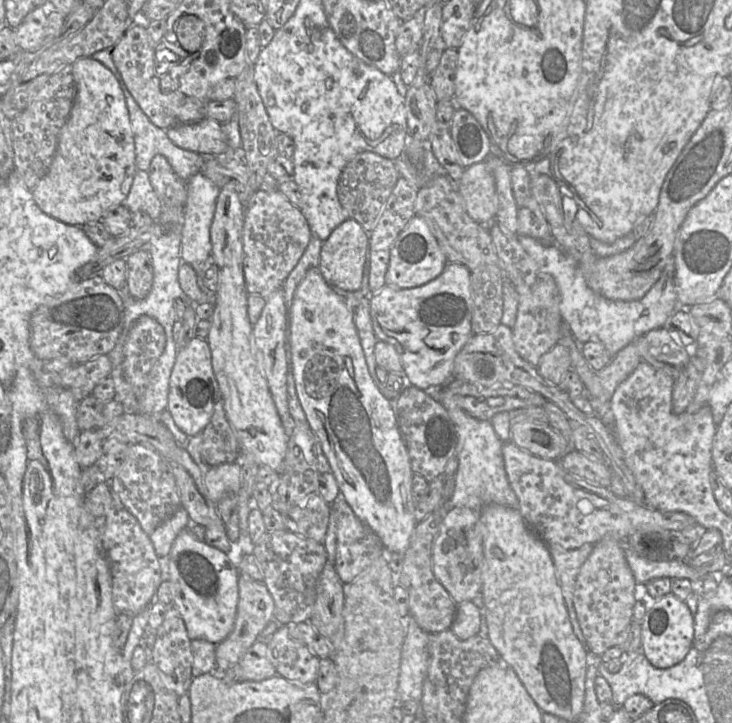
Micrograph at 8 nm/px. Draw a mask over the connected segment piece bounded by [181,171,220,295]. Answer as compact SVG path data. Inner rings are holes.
M200 171L187 180L187 202L183 211L183 227L181 236L181 260L190 264L197 274L197 284L200 290L208 295L210 292L203 283L201 268L211 255L210 229L213 221L216 201L220 188Z

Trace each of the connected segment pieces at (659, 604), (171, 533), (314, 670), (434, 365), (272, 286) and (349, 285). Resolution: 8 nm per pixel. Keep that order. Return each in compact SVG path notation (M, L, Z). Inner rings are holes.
M673 593L656 600L646 600L646 613L641 623L641 652L657 669L667 669L682 662L688 654L694 635L694 616L687 604Z
M180 506L149 535L158 558L164 558L169 554L174 540L183 529L188 527L189 521L187 511Z
M280 625L267 640L269 658L277 675L290 682L302 684L314 683L317 680L320 658L308 647L290 637L288 626Z
M448 262L443 272L425 285L414 288L396 288L385 285L369 299L370 315L375 336L387 342L398 352L406 382L421 390L439 388L453 377L454 359L472 336L471 271L461 263Z
M259 189L245 203L243 274L248 294L267 298L283 284L302 257L312 237L302 211L278 189Z
M353 218L346 219L323 241L319 270L326 282L342 293L358 291L369 248L369 233Z

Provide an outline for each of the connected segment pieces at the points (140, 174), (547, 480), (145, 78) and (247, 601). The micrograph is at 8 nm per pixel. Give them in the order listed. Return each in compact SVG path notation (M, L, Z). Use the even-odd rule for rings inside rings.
M137 170L123 204L131 213L146 212L154 221L161 214L162 205L154 192L146 171Z
M504 442L502 456L510 487L519 501L519 512L528 527L547 545L559 545L562 549L573 550L584 544L596 544L607 536L626 540L642 527L681 532L696 524L685 513L663 512L638 505L626 497L617 497L608 488L594 486L566 472L558 460L534 456L513 442ZM582 499L592 504L591 513L584 515L577 509L577 503Z
M134 23L110 51L127 90L156 127L167 130L173 126L197 122L206 117L206 102L186 96L179 91L161 93L159 77L154 72L154 49L148 42L145 23Z
M238 575L239 600L234 627L226 639L216 646L216 673L221 674L237 664L242 656L259 639L261 632L274 619L275 603L266 585L252 580L248 575Z

